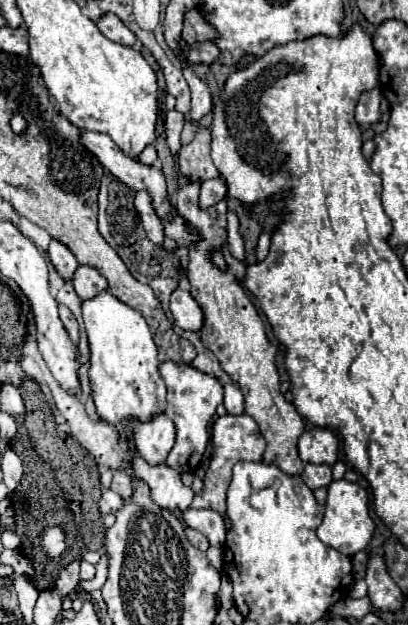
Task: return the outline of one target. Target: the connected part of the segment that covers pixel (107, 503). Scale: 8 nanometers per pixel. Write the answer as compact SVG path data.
M111 489L103 491L101 501L99 501L99 511L101 511L103 515L107 515L107 513L113 513L113 515L115 515L121 507L123 507L123 499L121 499L115 491L111 491Z

